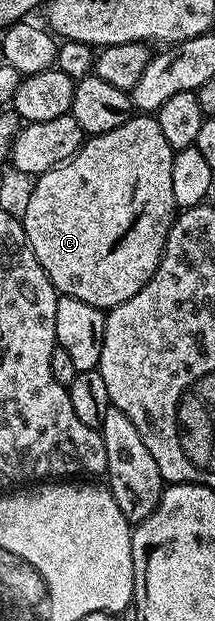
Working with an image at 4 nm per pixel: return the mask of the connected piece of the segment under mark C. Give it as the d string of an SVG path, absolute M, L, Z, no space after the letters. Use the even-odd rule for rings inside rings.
M136 113L122 125L118 125L118 129L110 129L110 133L85 138L83 147L68 162L50 169L33 182L36 184L33 185L32 192L29 193L28 200L24 203L24 215L22 214L24 232L34 257L38 257L38 265L42 265L42 269L48 274L60 295L78 297L78 301L86 301L86 305L111 309L122 305L122 301L130 301L130 297L134 297L134 293L138 293L138 289L142 289L142 285L146 285L152 279L168 240L168 230L172 227L172 220L178 214L170 177L173 154L171 145L162 134L162 125L158 125L158 121L151 114Z

